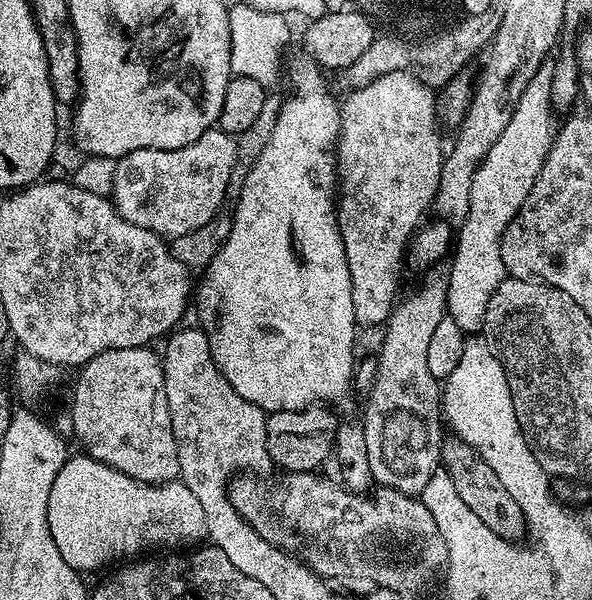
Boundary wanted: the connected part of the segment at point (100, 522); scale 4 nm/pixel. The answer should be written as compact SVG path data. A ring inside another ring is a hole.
M83 452L77 455L77 458L76 455L69 457L62 464L58 476L54 476L54 488L50 488L48 501L50 536L54 536L54 544L58 544L58 552L62 552L62 560L66 560L70 568L81 572L100 570L103 566L111 567L115 558L128 560L139 555L144 552L139 550L147 546L176 546L179 542L200 544L208 538L206 512L202 512L198 496L194 496L194 492L190 492L183 482L177 480L164 482L161 486L148 486L145 482L136 482L130 476L89 458Z

